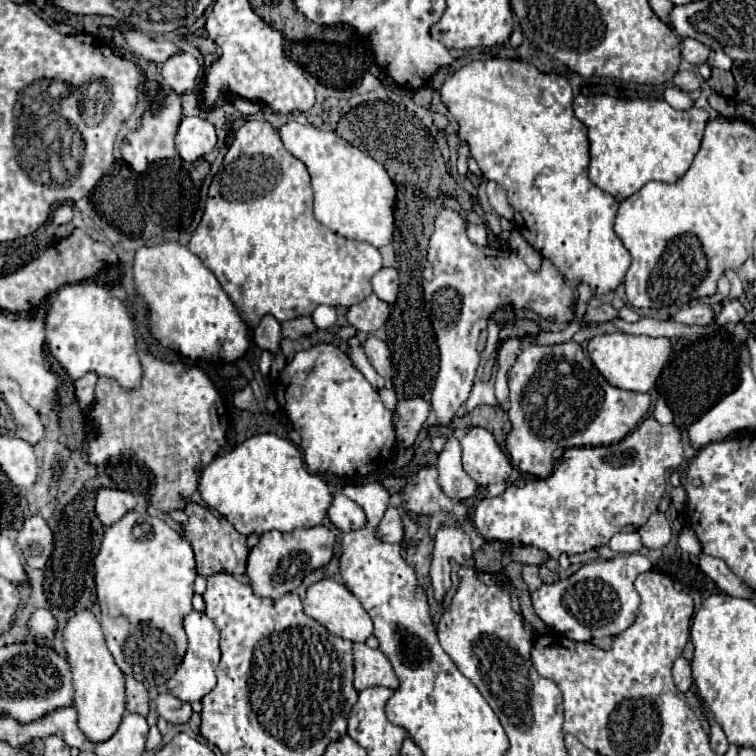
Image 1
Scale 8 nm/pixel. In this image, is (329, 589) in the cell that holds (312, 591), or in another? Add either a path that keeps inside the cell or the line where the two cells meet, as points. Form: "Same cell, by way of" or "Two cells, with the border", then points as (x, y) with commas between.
Same cell, by way of (320, 587)

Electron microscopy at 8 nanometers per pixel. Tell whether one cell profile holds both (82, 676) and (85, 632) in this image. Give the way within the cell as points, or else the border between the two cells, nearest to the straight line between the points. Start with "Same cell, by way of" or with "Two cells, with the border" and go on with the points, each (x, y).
Same cell, by way of (81, 654)

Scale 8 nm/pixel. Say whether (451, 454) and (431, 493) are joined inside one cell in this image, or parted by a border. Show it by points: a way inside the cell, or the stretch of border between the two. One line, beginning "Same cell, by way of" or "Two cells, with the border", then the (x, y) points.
Two cells, with the border (435, 467), (438, 472), (438, 483), (441, 487), (441, 490), (449, 498), (465, 502)

